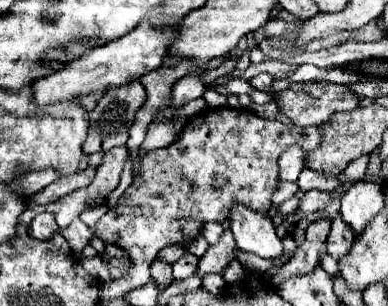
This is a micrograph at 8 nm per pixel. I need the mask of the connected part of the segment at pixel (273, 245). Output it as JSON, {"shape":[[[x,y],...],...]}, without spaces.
{"shape":[[[234,202],[230,210],[230,230],[236,236],[236,246],[244,252],[276,260],[282,254],[282,240],[276,236],[270,216]]]}

